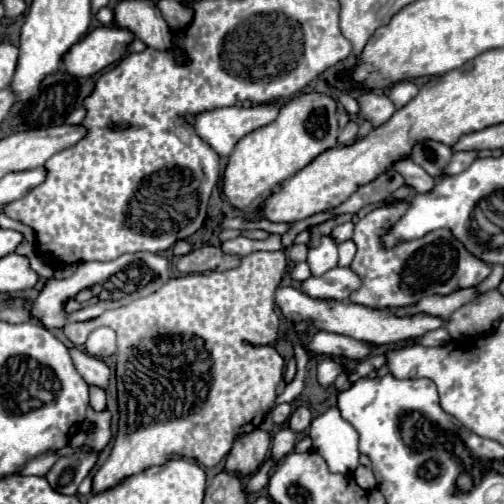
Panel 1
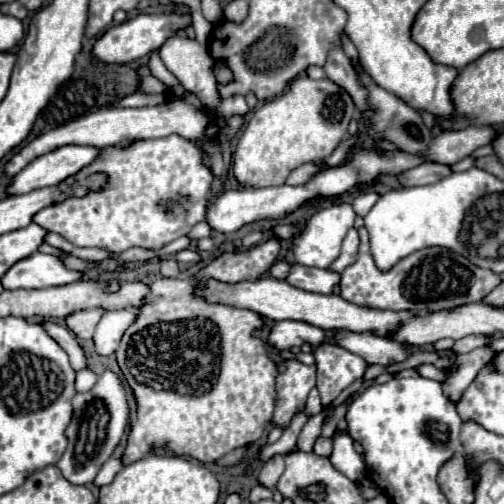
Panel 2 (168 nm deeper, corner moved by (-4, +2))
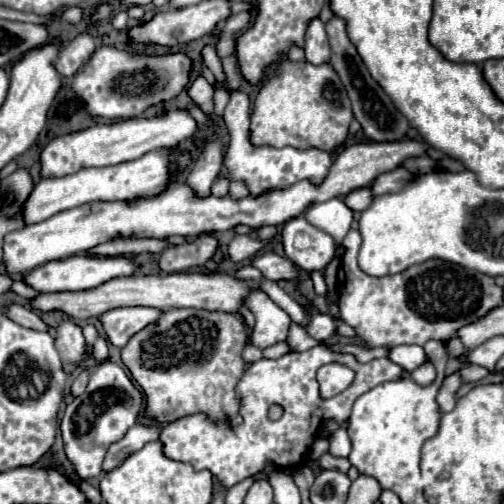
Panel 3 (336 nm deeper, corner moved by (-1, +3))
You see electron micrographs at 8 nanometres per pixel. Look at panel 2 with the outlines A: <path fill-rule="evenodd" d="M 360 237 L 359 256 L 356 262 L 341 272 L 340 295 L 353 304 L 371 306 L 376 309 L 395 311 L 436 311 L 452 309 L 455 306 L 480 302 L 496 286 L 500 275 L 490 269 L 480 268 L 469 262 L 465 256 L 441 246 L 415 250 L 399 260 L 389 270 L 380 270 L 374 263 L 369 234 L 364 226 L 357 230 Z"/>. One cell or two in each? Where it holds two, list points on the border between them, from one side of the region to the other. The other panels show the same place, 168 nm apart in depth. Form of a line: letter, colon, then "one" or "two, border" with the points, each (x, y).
A: one

